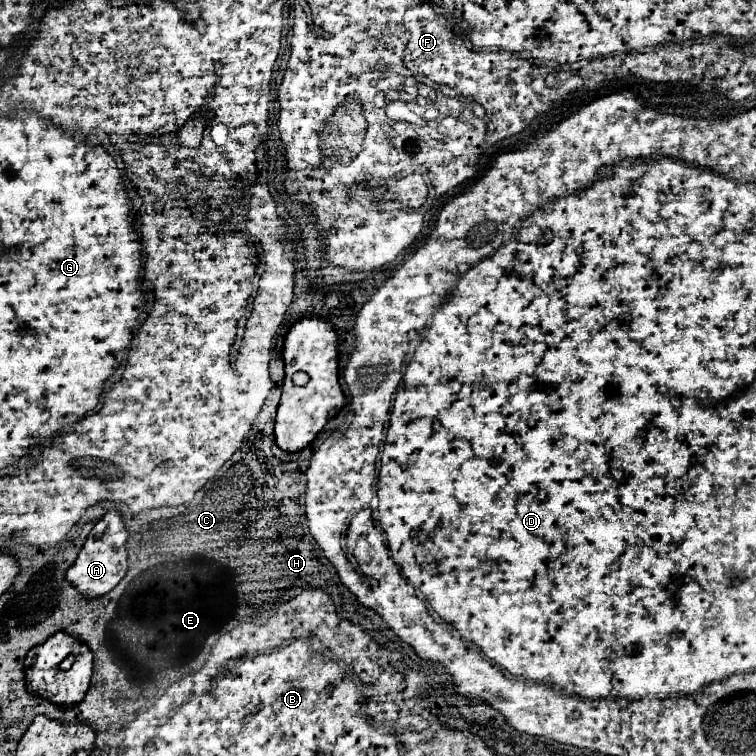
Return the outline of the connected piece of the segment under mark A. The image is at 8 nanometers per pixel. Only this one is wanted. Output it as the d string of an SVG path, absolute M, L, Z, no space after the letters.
M106 511L102 515L102 519L98 519L94 523L94 527L92 527L92 531L90 531L78 559L66 571L66 579L74 587L78 587L78 591L84 597L102 597L102 595L106 595L126 575L126 569L128 569L126 541L128 541L128 529L126 529L126 523L122 519L122 513Z

